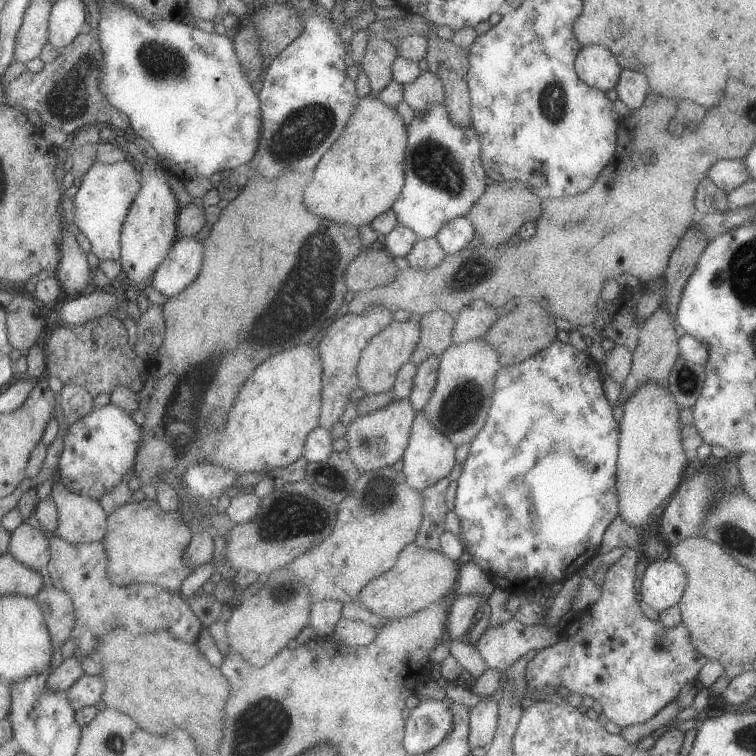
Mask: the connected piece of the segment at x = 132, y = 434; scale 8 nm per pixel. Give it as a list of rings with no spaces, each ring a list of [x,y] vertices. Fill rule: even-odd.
[[[111,402],[102,408],[97,408],[88,414],[86,418],[78,420],[70,426],[67,438],[64,456],[62,456],[61,466],[59,468],[60,480],[72,491],[96,500],[102,500],[106,494],[110,494],[114,488],[124,484],[128,476],[135,472],[134,465],[138,464],[140,450],[144,442],[144,428],[140,426],[130,412],[124,410],[122,406]]]

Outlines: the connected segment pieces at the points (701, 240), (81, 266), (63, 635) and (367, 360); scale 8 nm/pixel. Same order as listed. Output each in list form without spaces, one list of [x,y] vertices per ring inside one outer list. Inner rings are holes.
[[[693,223],[684,236],[678,242],[674,252],[670,255],[668,268],[665,270],[665,276],[668,280],[668,292],[666,292],[666,310],[670,316],[674,316],[679,309],[682,300],[682,292],[692,272],[698,264],[698,259],[702,256],[704,249],[708,246],[710,240],[700,232],[700,228]]]
[[[65,220],[65,228],[63,230],[64,238],[61,245],[61,266],[57,275],[62,281],[64,292],[67,298],[72,295],[86,295],[94,289],[95,270],[90,270],[90,262],[88,262],[88,253],[78,240],[78,235],[74,234],[68,227],[69,222]]]
[[[55,584],[50,588],[44,588],[44,592],[40,592],[35,597],[43,605],[47,623],[51,628],[56,650],[54,650],[54,658],[52,658],[52,666],[50,667],[57,669],[66,662],[61,648],[74,636],[77,606],[72,595],[65,590],[60,590]]]
[[[408,319],[402,322],[392,321],[392,326],[389,326],[382,334],[376,336],[370,342],[370,346],[364,350],[360,361],[360,387],[366,393],[384,394],[391,392],[398,372],[415,354],[422,335],[423,329],[417,319]]]

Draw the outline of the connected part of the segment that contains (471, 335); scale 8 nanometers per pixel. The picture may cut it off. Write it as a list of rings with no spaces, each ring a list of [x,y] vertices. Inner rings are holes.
[[[485,300],[470,301],[455,315],[455,331],[452,332],[453,344],[483,338],[501,314],[501,310],[492,308],[492,305]]]

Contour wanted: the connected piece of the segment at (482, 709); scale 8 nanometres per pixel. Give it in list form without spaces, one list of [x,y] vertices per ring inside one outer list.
[[[489,696],[470,709],[469,745],[474,748],[484,748],[494,740],[498,730],[499,708]]]

